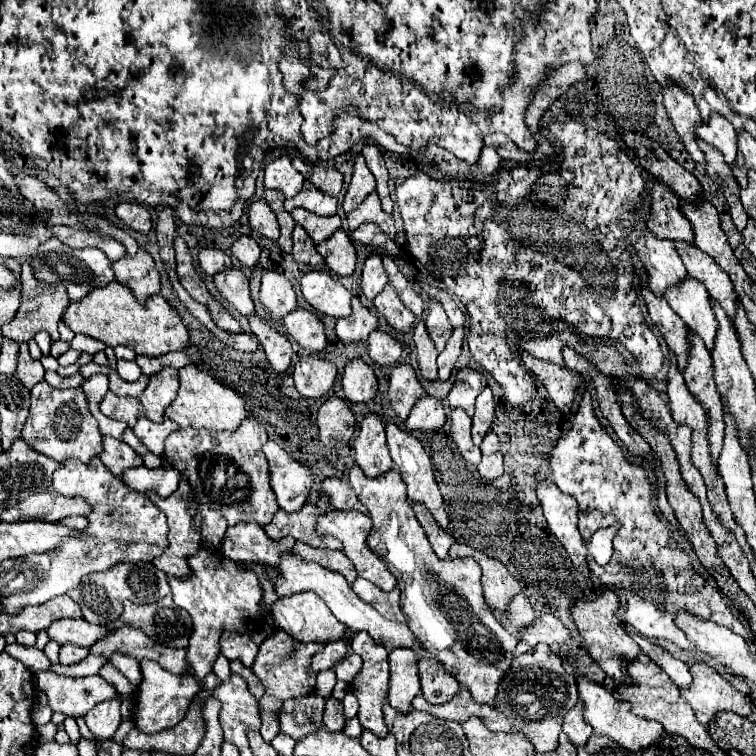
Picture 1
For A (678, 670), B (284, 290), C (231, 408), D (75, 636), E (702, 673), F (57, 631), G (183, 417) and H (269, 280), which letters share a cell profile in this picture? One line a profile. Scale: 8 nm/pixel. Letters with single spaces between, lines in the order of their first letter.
A
B H
C G
D F
E

